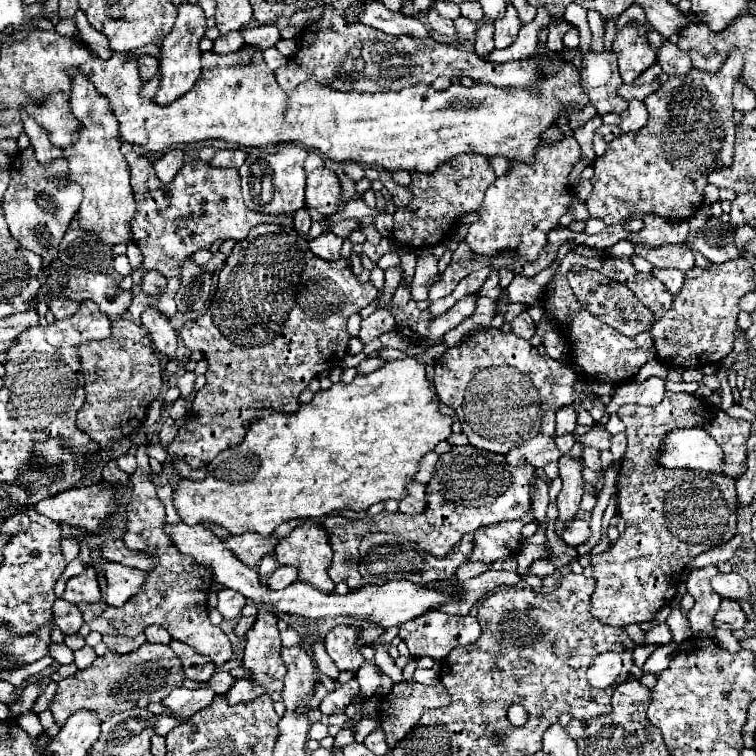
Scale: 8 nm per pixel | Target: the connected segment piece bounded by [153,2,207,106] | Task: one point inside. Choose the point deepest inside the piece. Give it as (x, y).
(180, 59)

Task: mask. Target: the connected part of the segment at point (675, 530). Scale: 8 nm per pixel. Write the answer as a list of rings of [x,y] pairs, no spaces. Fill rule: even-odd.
[[[665,392],[665,398],[659,406],[639,406],[639,404],[627,404],[621,406],[617,416],[625,422],[625,434],[627,434],[627,452],[621,458],[621,470],[617,476],[617,510],[621,518],[625,520],[625,532],[619,536],[619,540],[611,546],[609,558],[595,556],[593,566],[593,578],[597,582],[597,588],[591,596],[591,614],[609,626],[627,626],[627,624],[641,624],[649,622],[657,610],[667,606],[677,596],[677,582],[681,576],[681,570],[701,552],[707,552],[715,546],[727,544],[737,528],[737,490],[735,490],[735,478],[729,478],[725,474],[717,474],[717,480],[707,480],[705,472],[697,470],[669,470],[663,466],[657,466],[653,462],[653,454],[661,448],[661,438],[669,434],[669,430],[677,428],[701,428],[709,432],[709,422],[713,420],[713,406],[705,400],[697,398],[695,394],[683,394],[683,392]]]

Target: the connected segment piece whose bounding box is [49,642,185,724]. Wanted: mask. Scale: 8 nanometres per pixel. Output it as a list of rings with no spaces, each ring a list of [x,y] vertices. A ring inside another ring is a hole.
[[[145,642],[133,652],[117,654],[107,652],[105,656],[97,656],[97,660],[85,668],[77,670],[73,678],[61,680],[55,698],[49,704],[55,722],[63,724],[69,718],[69,712],[87,708],[97,712],[101,720],[111,718],[115,712],[131,710],[131,708],[147,708],[151,702],[161,702],[173,688],[183,682],[181,660],[173,654],[173,650],[165,644]]]

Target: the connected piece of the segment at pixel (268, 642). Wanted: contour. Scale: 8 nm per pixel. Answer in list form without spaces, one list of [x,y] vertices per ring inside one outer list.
[[[261,610],[257,614],[255,626],[247,632],[247,646],[243,654],[243,666],[249,668],[251,672],[261,672],[261,676],[251,676],[259,678],[259,684],[271,682],[271,680],[283,680],[285,678],[285,664],[279,656],[281,650],[281,640],[279,640],[279,630],[277,630],[277,616],[273,612]]]

